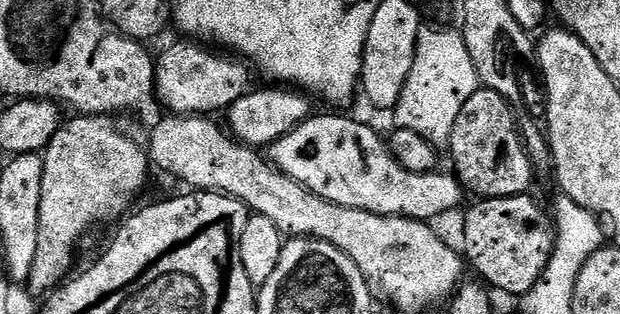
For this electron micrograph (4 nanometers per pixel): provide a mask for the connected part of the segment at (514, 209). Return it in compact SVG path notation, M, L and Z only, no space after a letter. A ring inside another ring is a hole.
M532 195L518 197L489 197L475 202L472 210L465 212L466 247L463 256L467 264L472 265L485 277L493 290L501 289L504 293L523 295L532 290L534 283L544 274L544 268L556 248L556 231L551 216L544 214L544 209L532 198Z

